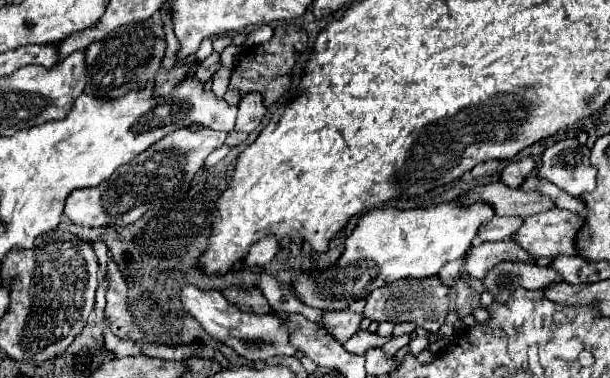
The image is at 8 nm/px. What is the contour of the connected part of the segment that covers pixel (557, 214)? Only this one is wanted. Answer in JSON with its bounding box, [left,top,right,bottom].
[512,209,584,259]

